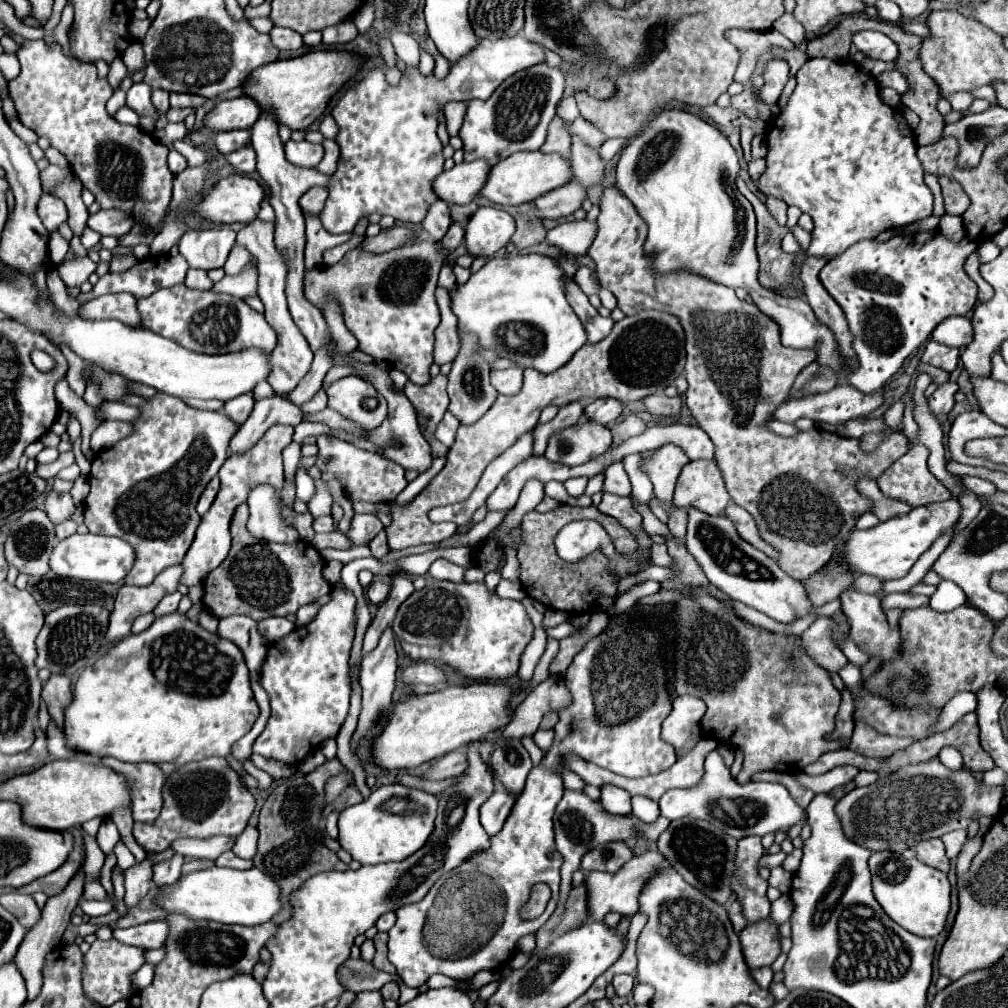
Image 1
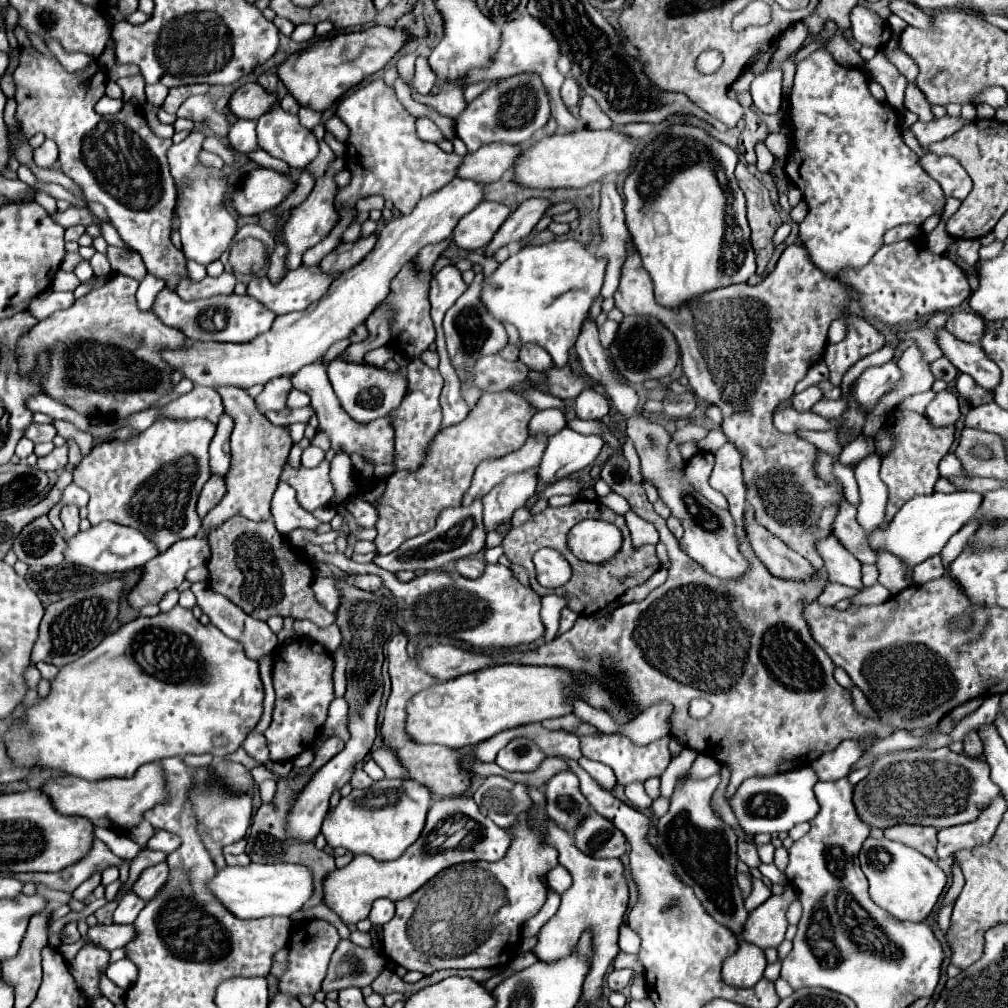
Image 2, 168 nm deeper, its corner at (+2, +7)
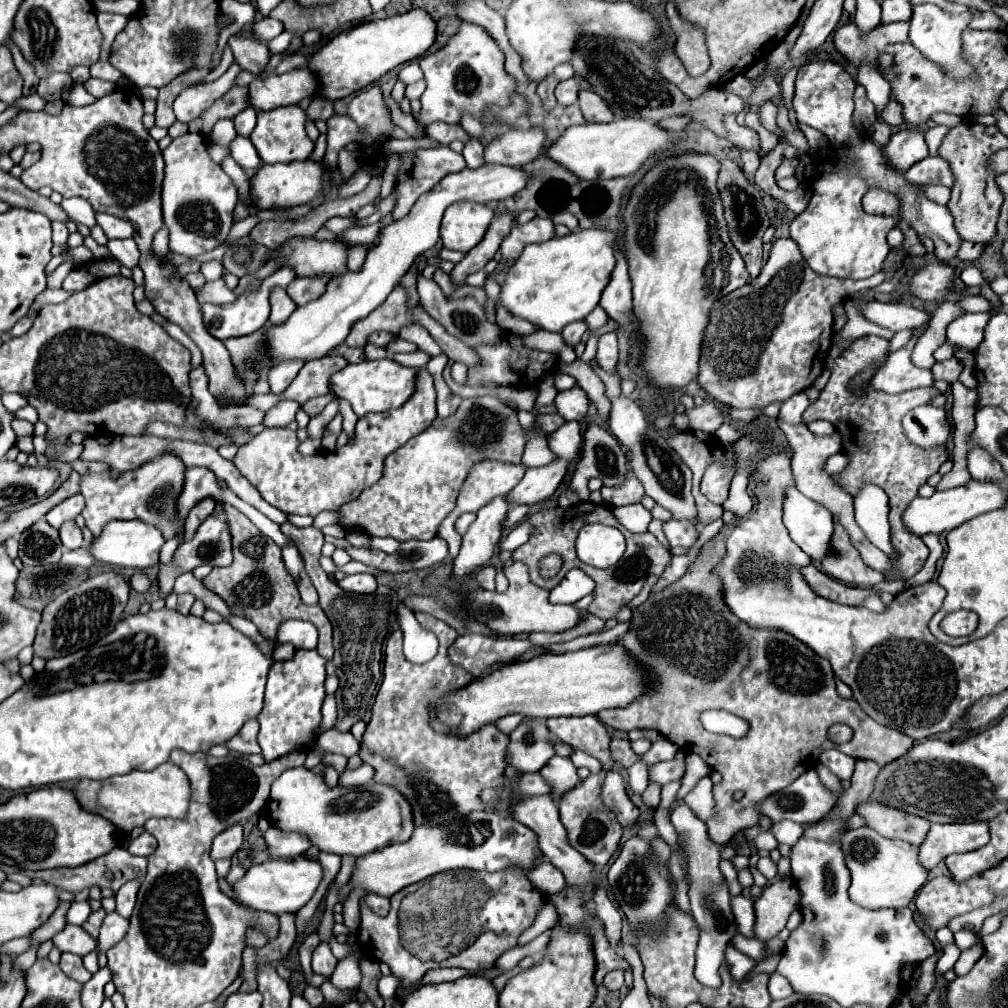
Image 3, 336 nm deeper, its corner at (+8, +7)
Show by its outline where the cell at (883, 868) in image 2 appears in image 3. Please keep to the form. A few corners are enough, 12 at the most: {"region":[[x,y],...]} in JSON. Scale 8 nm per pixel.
{"region":[[868,826],[840,848],[848,894],[868,908],[904,908],[926,882],[918,848]]}

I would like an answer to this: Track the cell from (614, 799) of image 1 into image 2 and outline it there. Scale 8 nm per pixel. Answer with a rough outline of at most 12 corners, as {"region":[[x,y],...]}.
{"region":[[586,760],[578,764],[608,792],[614,790],[614,772],[600,762]]}

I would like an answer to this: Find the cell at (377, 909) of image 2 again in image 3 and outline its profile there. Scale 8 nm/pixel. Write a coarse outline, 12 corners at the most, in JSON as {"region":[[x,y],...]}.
{"region":[[368,894],[362,898],[376,914],[388,914],[386,896]]}

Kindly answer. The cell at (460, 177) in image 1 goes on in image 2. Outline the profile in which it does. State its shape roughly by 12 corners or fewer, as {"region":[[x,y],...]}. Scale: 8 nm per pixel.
{"region":[[490,144],[466,154],[462,180],[492,184],[512,170],[520,148]]}

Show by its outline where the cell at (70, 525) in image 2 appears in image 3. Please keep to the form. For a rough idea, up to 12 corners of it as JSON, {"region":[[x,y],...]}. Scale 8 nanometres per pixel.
{"region":[[74,520],[60,526],[64,548],[76,550],[84,544],[82,530]]}

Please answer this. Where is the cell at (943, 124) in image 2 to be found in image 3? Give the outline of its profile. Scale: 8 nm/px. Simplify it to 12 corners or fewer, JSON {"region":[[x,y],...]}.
{"region":[[898,130],[882,156],[890,168],[906,172],[928,156],[924,134]]}

